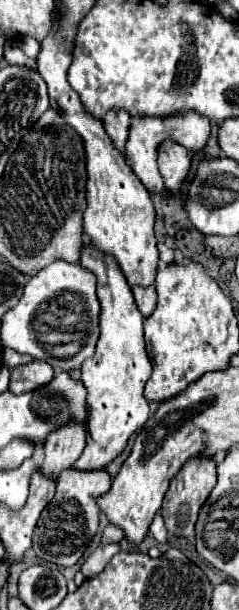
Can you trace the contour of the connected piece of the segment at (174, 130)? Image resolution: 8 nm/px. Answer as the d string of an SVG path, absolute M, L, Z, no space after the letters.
M182 111L182 115L168 115L166 119L130 119L130 139L126 141L126 159L128 165L134 169L138 179L150 193L164 193L164 181L158 171L158 145L164 139L174 139L188 151L200 151L210 137L210 121L196 111Z

